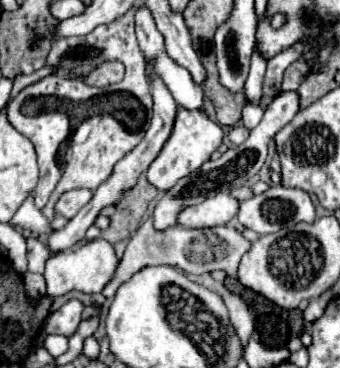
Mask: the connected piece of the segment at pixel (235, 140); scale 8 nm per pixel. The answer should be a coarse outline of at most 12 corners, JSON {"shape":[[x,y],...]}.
{"shape":[[234,126],[228,132],[232,144],[242,144],[250,130]]}

